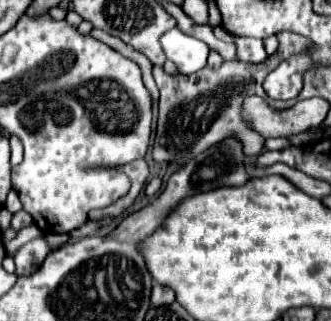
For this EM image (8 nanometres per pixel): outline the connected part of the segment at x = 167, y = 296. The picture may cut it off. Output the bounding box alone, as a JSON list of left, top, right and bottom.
[151,285,175,305]

